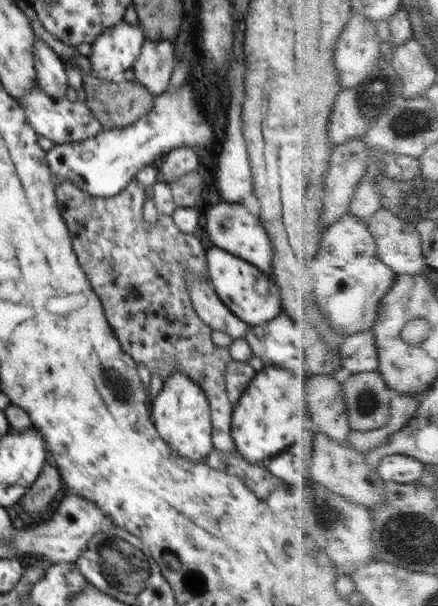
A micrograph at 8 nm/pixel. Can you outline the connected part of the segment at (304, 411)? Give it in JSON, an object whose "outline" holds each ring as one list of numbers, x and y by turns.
{"outline":[[266,366,250,381,240,400,234,407,231,420,231,435,236,450,248,462,262,462,274,454,286,450,300,436,310,436,316,426,312,420,309,403,310,376,300,376,288,368]]}

